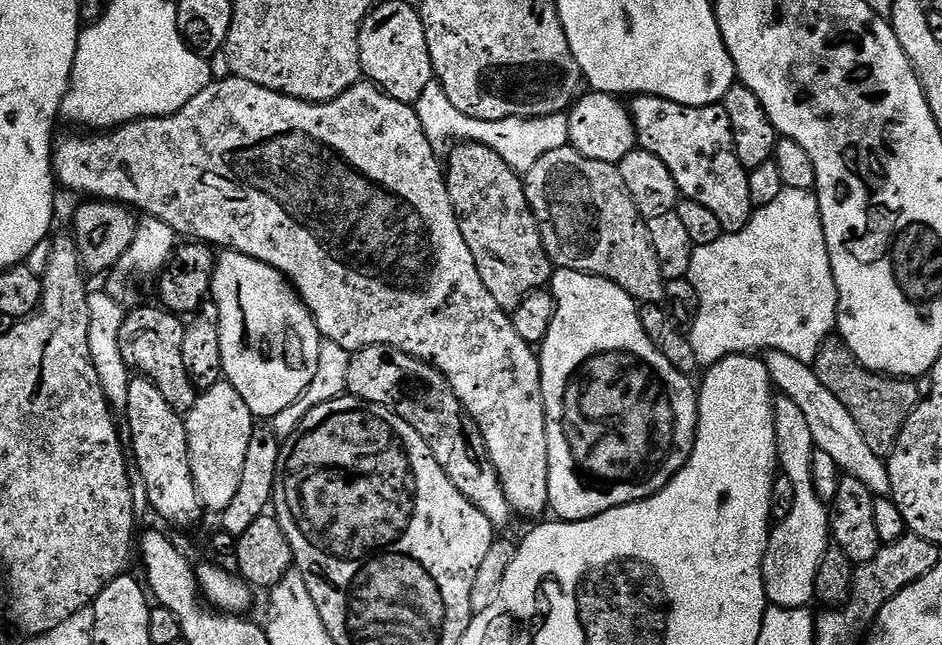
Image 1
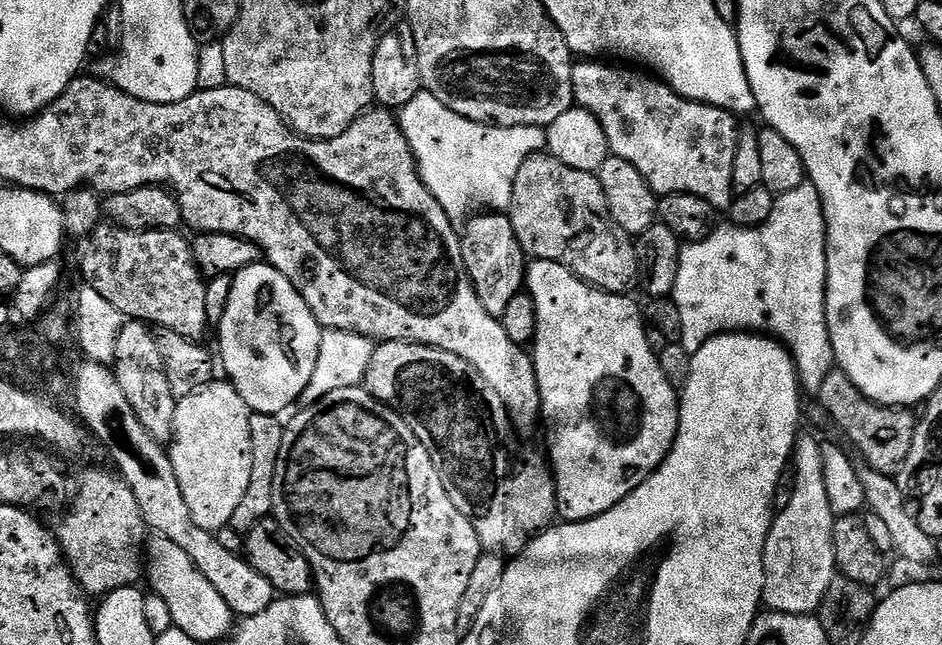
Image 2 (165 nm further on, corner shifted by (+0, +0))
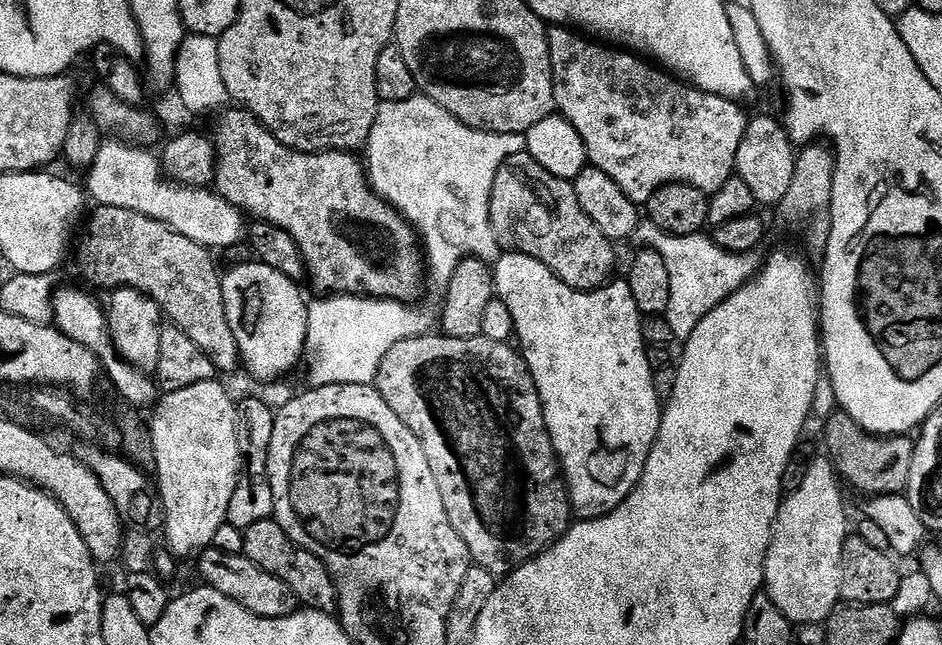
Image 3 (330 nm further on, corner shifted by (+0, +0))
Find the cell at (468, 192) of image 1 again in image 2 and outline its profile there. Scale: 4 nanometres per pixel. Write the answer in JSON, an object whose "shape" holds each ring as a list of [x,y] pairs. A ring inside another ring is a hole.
{"shape":[[[488,210],[480,215],[484,216],[473,215],[463,225],[460,238],[462,262],[482,306],[486,306],[490,315],[499,318],[510,303],[510,298],[514,298],[525,287],[526,253],[507,215],[496,210]]]}

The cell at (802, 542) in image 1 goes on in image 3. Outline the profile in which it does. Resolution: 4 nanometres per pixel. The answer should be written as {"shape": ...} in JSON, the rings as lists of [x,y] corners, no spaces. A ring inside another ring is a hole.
{"shape":[[[817,455],[808,463],[806,478],[798,490],[783,497],[772,527],[770,550],[764,563],[766,595],[786,614],[793,626],[823,625],[841,603],[838,574],[842,546],[850,534],[850,520],[840,493],[842,481],[827,455]]]}

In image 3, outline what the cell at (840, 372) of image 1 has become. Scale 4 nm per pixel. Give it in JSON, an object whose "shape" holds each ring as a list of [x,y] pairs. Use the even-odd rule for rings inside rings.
{"shape":[[[839,410],[823,421],[824,444],[826,455],[832,461],[837,476],[845,485],[848,484],[869,496],[890,496],[900,494],[907,489],[910,478],[910,462],[916,449],[915,443],[907,435],[876,436],[868,432],[854,418]],[[909,439],[909,440],[908,440]]]}

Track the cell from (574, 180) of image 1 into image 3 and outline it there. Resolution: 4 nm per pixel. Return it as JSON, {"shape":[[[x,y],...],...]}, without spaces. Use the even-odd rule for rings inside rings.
{"shape":[[[527,150],[511,156],[498,170],[498,178],[494,178],[494,190],[490,194],[490,226],[494,230],[494,238],[500,243],[500,247],[504,252],[521,252],[538,262],[542,262],[542,266],[546,266],[566,286],[574,289],[575,292],[593,292],[594,289],[604,287],[605,284],[613,279],[614,273],[612,271],[616,268],[617,245],[613,241],[608,240],[606,234],[602,234],[602,230],[598,230],[598,226],[594,226],[594,222],[590,222],[590,218],[582,210],[582,206],[578,202],[575,183],[562,178],[554,178],[554,174],[550,174],[550,170],[546,170],[542,166],[538,166],[538,162],[534,162],[534,158]]]}

